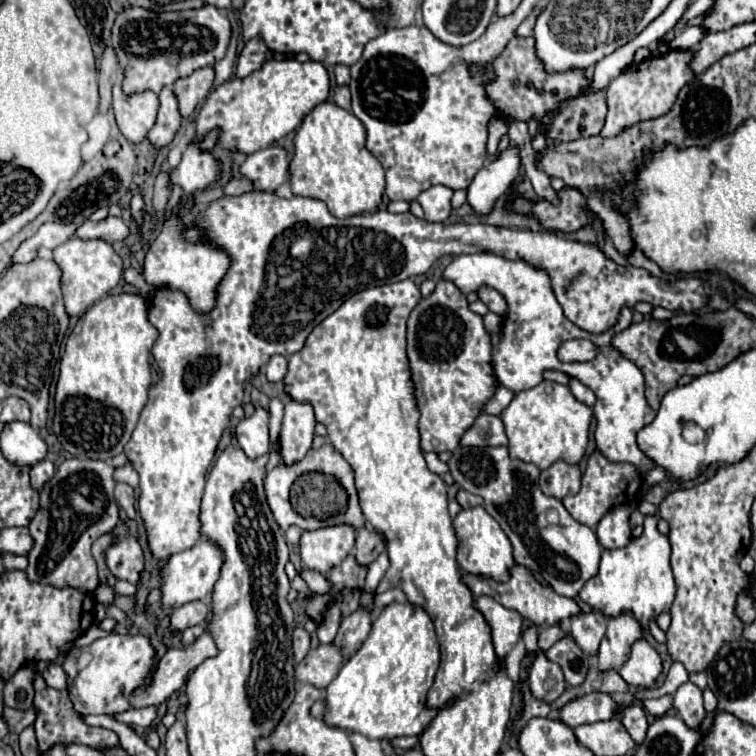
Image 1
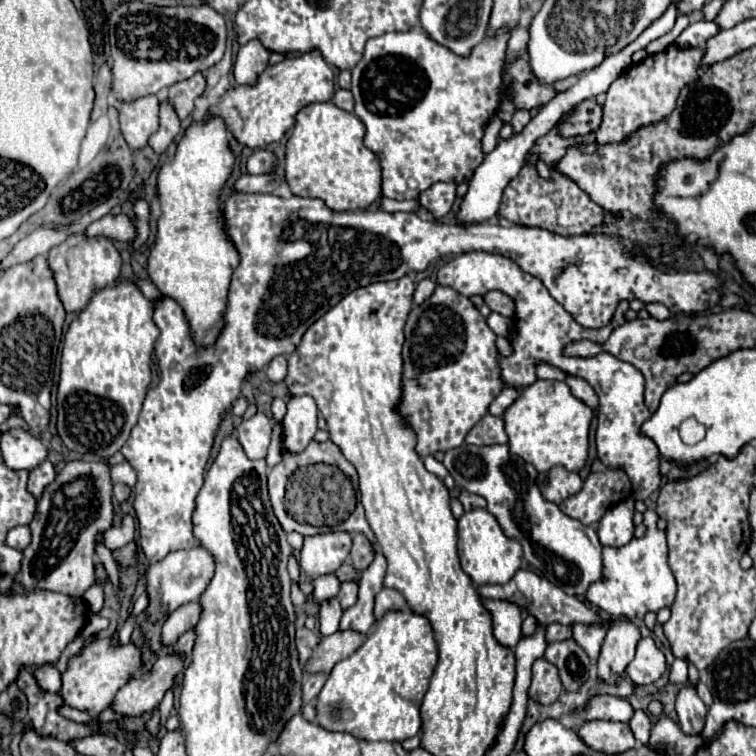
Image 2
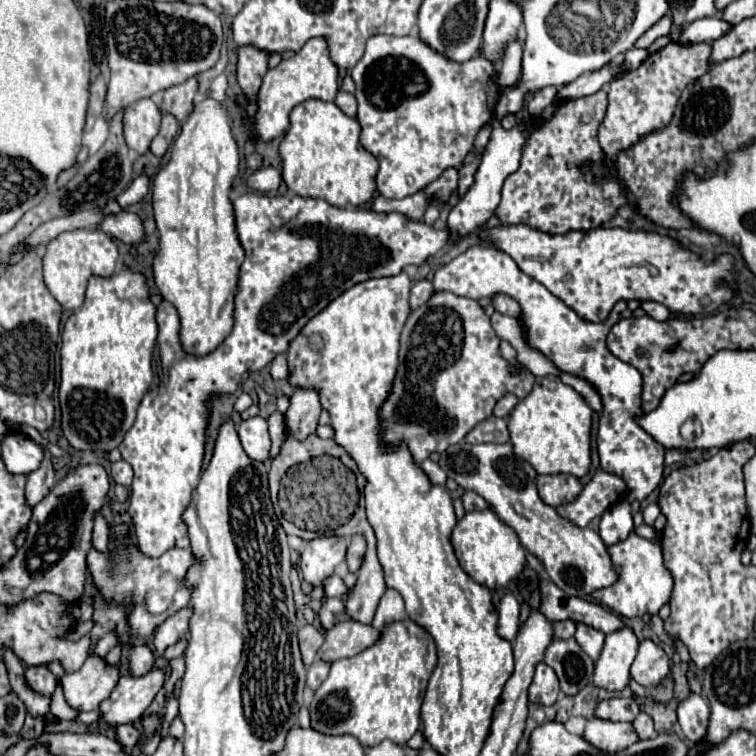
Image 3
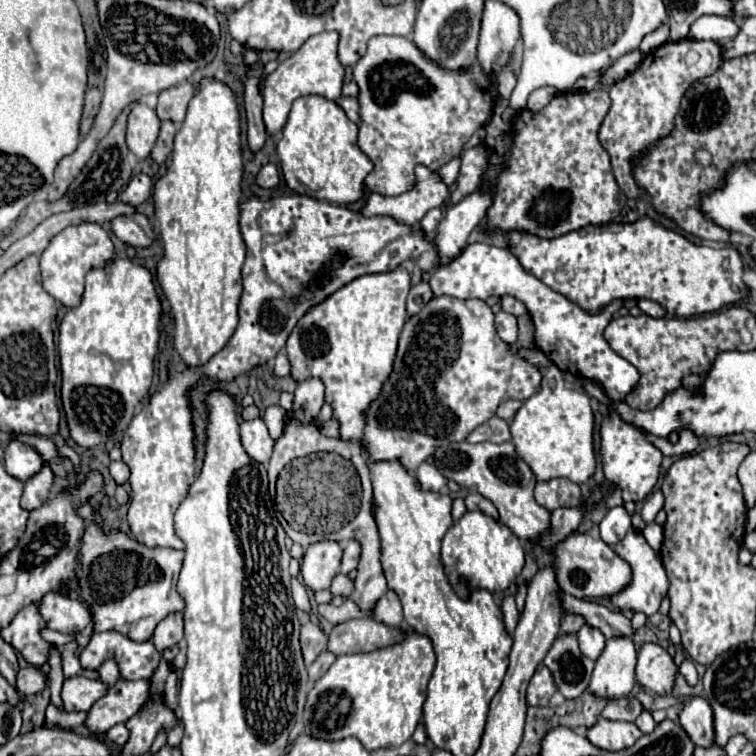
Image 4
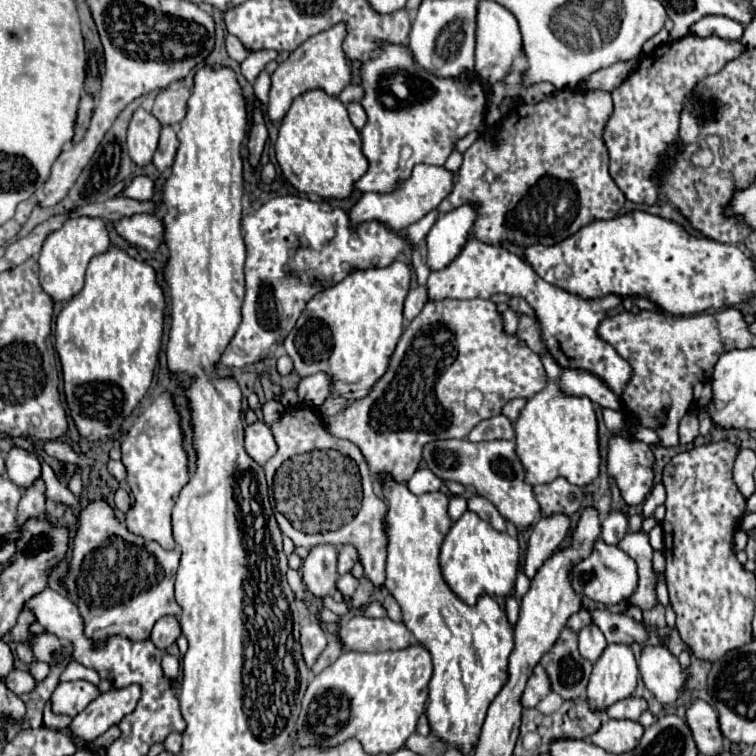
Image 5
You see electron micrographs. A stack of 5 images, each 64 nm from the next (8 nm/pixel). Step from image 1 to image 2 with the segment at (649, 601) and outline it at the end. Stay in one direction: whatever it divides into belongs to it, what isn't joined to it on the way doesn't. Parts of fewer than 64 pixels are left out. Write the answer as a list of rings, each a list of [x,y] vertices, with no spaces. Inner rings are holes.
[[[656,510],[644,512],[644,526],[648,528],[646,536],[632,538],[628,544],[618,548],[604,548],[604,580],[592,584],[592,588],[586,592],[586,600],[600,608],[602,612],[610,614],[612,618],[644,618],[646,612],[658,612],[664,606],[670,606],[676,594],[676,580],[668,568],[668,546],[666,546],[666,534],[656,528],[658,514]]]

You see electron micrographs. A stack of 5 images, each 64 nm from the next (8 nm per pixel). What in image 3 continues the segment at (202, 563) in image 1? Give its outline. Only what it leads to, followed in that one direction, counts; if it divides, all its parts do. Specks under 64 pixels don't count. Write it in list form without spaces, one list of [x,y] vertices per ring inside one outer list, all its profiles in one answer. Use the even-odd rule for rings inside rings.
[[[124,542],[116,544],[108,552],[100,552],[92,546],[88,550],[86,564],[92,586],[98,590],[96,594],[106,604],[130,606],[126,614],[126,626],[132,638],[146,640],[168,616],[188,606],[188,590],[182,584],[184,572],[188,570],[188,564],[192,564],[192,552],[188,548],[172,548],[158,558],[150,558],[142,554],[136,546]]]

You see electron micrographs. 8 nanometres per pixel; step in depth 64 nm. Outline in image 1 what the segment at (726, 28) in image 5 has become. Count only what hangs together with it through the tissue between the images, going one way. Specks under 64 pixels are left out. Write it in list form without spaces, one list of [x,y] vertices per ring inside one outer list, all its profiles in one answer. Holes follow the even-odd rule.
[[[688,26],[684,28],[672,42],[670,48],[678,48],[678,50],[696,50],[700,40],[706,36],[706,28],[704,26]]]

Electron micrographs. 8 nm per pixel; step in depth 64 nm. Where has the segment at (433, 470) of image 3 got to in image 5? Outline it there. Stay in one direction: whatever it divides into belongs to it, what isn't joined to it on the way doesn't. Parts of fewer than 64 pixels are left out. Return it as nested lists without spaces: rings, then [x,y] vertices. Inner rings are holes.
[[[420,468],[408,480],[408,490],[412,494],[426,494],[426,492],[438,490],[440,484],[442,484],[442,480],[438,476],[432,476],[432,472],[428,472],[428,468]]]

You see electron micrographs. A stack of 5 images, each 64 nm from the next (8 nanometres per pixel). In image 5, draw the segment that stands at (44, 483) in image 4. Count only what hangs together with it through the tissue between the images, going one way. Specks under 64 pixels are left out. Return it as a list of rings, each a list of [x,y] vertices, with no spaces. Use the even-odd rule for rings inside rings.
[[[38,480],[32,488],[28,488],[24,492],[24,498],[18,504],[18,510],[16,510],[18,512],[18,518],[16,518],[18,530],[22,530],[26,520],[40,518],[44,514],[44,502],[46,502],[46,498],[44,498],[44,482]]]

